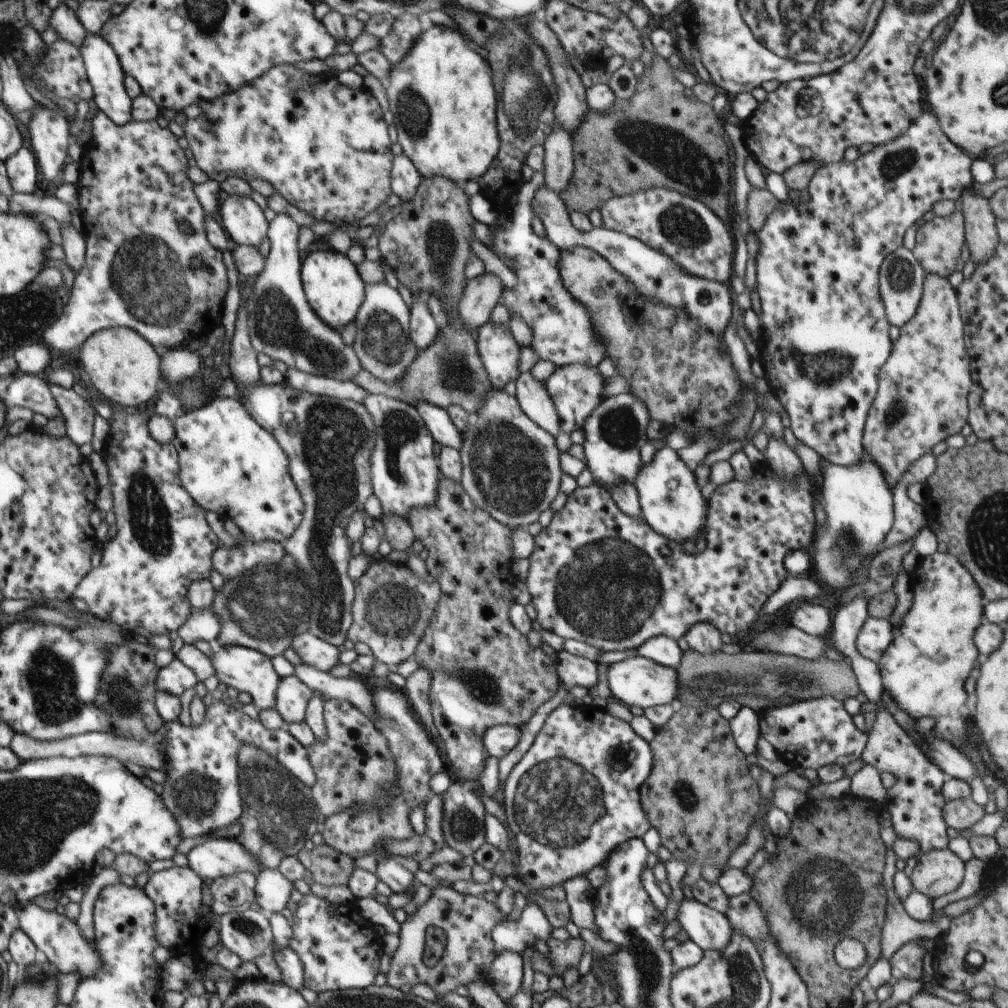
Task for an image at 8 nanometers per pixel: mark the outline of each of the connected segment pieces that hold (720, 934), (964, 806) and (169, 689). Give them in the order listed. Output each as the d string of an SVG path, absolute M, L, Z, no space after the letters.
M683 898L676 920L702 951L726 948L732 938L732 926L724 913L717 912L696 900Z
M953 799L948 800L942 808L942 816L951 833L967 832L978 820L984 818L985 810L974 800Z
M174 659L160 669L155 685L158 691L180 697L187 687L194 687L198 681L193 670L190 670L180 659Z

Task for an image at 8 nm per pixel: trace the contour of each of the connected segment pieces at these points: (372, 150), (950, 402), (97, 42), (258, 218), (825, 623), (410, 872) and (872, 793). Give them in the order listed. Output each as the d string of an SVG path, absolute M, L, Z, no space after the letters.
M284 63L269 68L263 75L251 80L250 83L244 84L244 88L240 88L240 92L228 92L224 96L220 96L218 100L200 100L198 104L184 107L184 135L189 142L189 148L193 152L194 163L204 170L210 180L214 182L224 182L230 176L236 176L246 180L254 180L261 178L270 182L275 188L275 192L281 194L283 198L299 208L304 210L306 214L315 218L316 221L324 220L331 224L350 225L352 222L358 223L370 212L374 212L380 204L387 202L388 197L392 193L391 190L391 168L393 165L394 155L390 146L390 136L388 135L388 123L384 121L383 112L378 104L378 100L366 88L353 89L344 86L332 73L305 73L298 70L290 63Z
M925 273L922 300L916 314L899 329L900 338L893 343L891 355L878 374L877 395L868 411L862 437L866 454L877 462L892 488L915 460L964 428L968 422L968 395L973 384L959 298L948 278Z
M87 32L81 47L78 47L82 55L87 77L93 88L93 99L97 104L98 110L102 111L107 117L117 125L125 125L134 119L134 100L126 89L126 73L123 65L120 64L118 54L112 48L112 44L100 34L94 35Z
M230 195L226 200L219 200L217 219L232 240L238 245L252 245L258 248L267 238L269 222L264 217L264 211L250 196Z
M802 602L794 612L790 624L812 636L828 639L833 627L832 616L833 613L825 607Z
M390 856L378 860L375 875L379 881L392 889L392 893L404 894L419 884L414 878L417 870L419 870L419 864L412 858Z
M865 765L852 776L850 790L857 799L866 799L875 802L882 807L887 790L884 789L881 782L881 772L870 765Z

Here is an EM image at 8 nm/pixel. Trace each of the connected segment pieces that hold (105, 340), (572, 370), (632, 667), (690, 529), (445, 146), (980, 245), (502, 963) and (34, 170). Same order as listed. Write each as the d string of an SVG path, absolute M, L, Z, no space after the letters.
M110 327L95 332L76 352L77 357L92 386L106 400L120 406L136 406L141 408L148 402L158 388L160 380L160 356L152 344L135 329L128 327Z
M572 363L557 367L548 378L545 387L552 397L556 410L561 418L561 428L565 433L582 429L587 417L603 401L603 388L606 378L598 371L597 366L584 363Z
M636 656L628 660L612 663L608 670L609 687L615 700L627 707L635 706L643 709L658 705L678 703L679 680L673 668L662 666L653 660Z
M659 445L653 460L642 464L634 485L639 494L641 516L654 532L683 545L706 531L709 500L702 496L695 472L679 458L677 450Z
M437 25L422 31L409 53L391 69L386 94L389 110L394 115L398 143L423 179L444 177L462 185L481 177L496 158L501 142L493 73L486 59L470 49L463 32L445 30Z
M965 189L960 198L965 222L965 242L971 259L978 266L996 252L999 236L996 218L989 205L989 199L977 197L970 189Z
M500 952L492 962L487 976L494 992L504 1002L520 990L523 980L523 958L516 952Z
M26 146L7 158L5 164L8 167L11 187L16 193L33 193L38 184L38 163L33 151Z

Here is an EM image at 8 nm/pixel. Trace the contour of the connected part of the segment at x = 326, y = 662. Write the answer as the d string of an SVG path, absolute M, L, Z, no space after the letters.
M309 631L296 635L291 648L297 652L304 663L319 671L328 673L334 666L342 664L338 647L320 640Z

